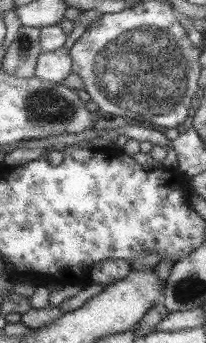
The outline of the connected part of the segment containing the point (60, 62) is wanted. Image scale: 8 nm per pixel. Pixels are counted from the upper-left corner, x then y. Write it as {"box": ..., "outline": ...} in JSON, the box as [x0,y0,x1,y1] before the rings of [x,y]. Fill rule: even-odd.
{"box":[33,47,72,83],"outline":[[[60,47],[58,50],[38,55],[33,77],[44,82],[60,83],[71,73],[71,68],[72,60],[70,60],[69,50]]]}

